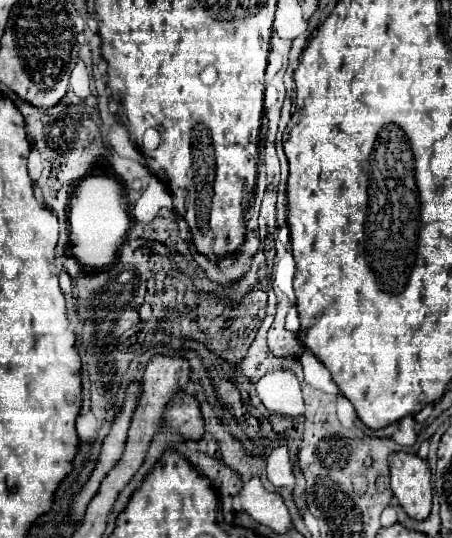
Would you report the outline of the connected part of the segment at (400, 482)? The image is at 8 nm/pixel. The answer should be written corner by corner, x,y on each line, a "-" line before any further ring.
390,455
392,491
400,507
416,521
424,521
432,509
432,485
428,463
418,455

